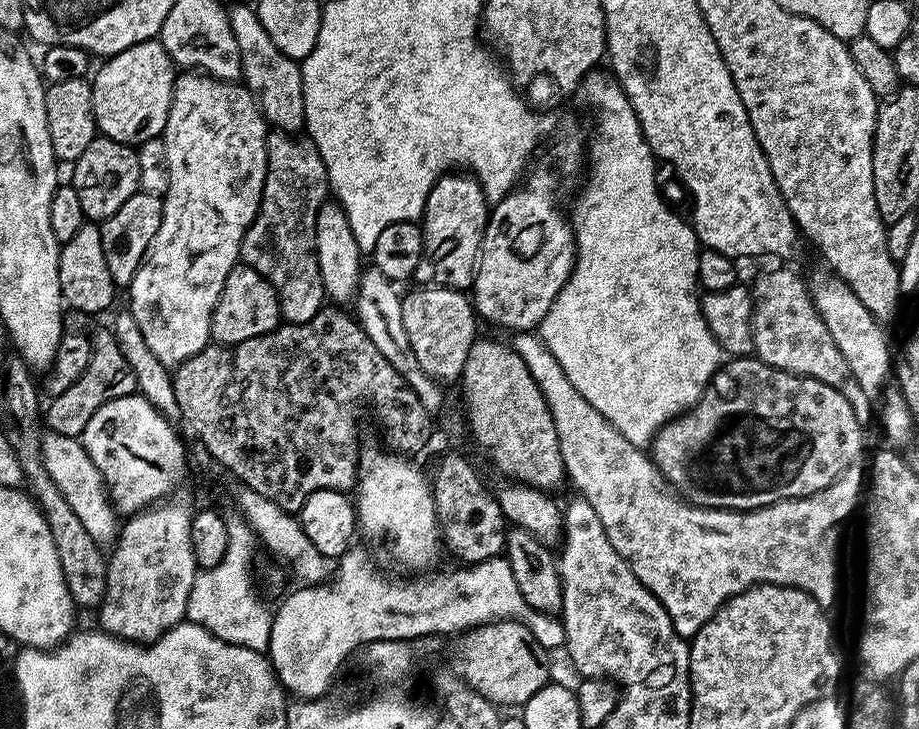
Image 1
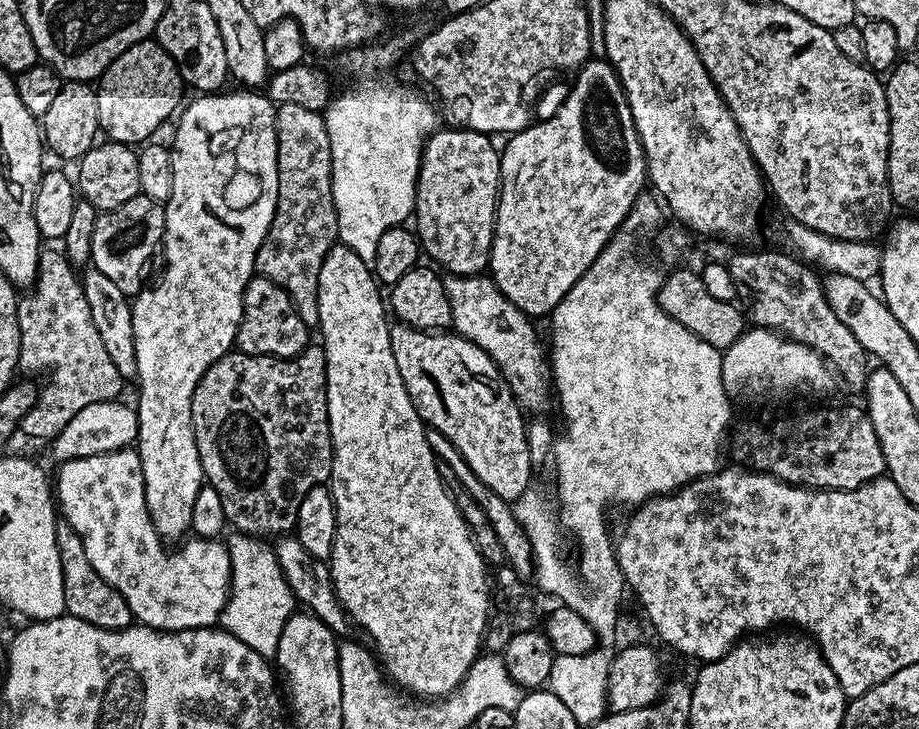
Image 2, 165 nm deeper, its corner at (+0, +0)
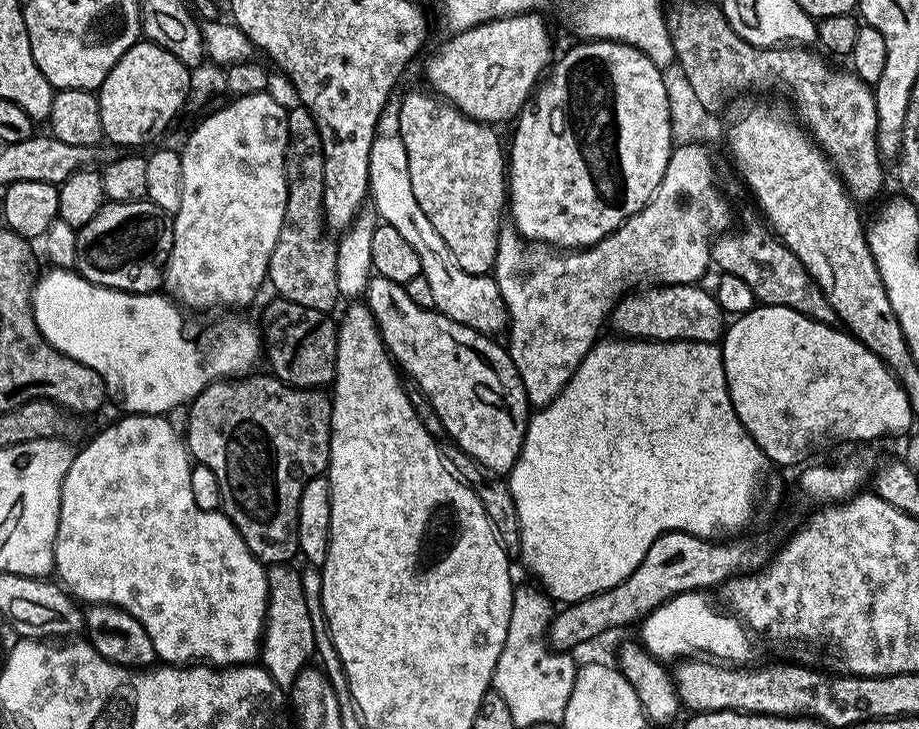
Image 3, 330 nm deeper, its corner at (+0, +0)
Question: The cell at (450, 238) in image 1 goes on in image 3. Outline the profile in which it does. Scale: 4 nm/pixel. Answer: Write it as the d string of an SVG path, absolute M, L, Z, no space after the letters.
M412 92L400 104L398 135L406 146L414 198L442 234L442 242L450 246L458 266L487 276L498 254L500 219L506 216L505 149L500 149L495 127L471 120L447 100L424 92Z

